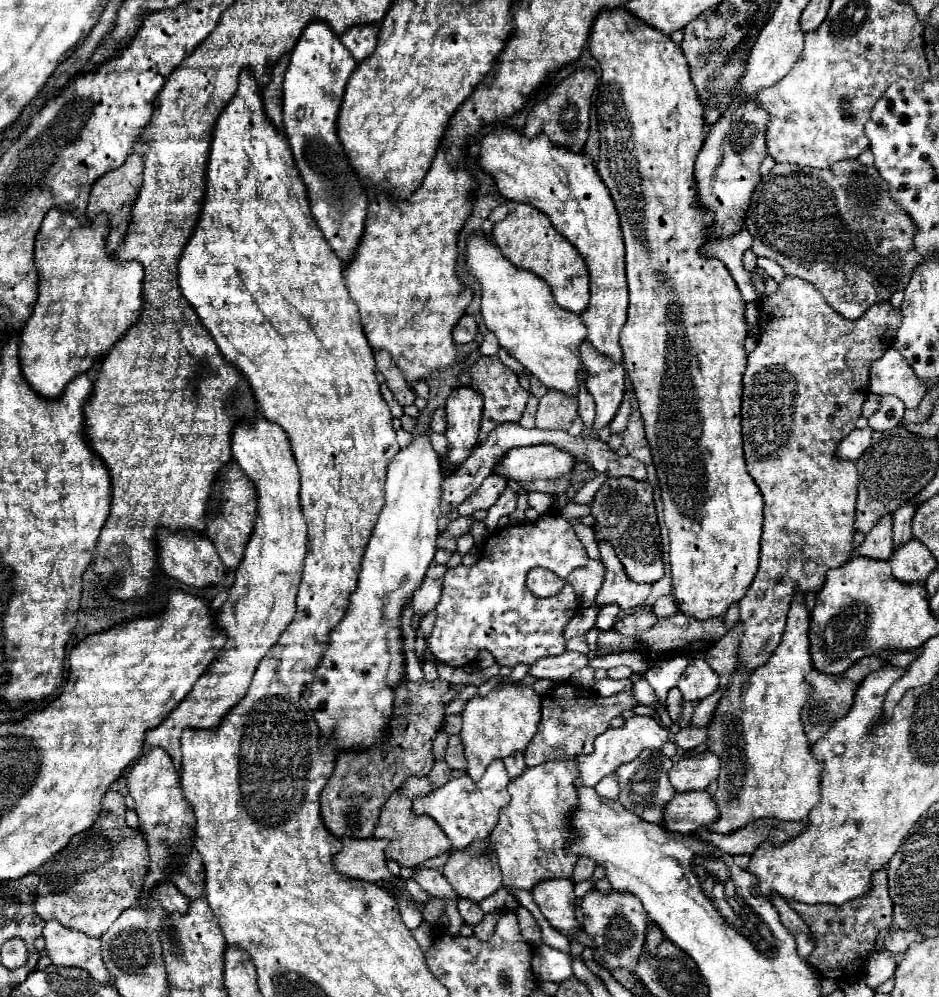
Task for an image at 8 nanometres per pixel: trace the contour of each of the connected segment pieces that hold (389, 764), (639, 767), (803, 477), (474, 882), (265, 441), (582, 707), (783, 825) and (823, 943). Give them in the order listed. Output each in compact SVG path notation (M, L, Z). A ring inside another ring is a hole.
M404 681L396 689L394 717L390 721L392 737L380 741L374 749L368 751L346 751L338 755L336 769L328 779L328 785L322 791L322 821L326 829L342 839L342 837L358 837L368 839L374 835L380 811L386 799L398 791L410 775L426 777L434 767L432 741L444 725L444 703L442 695L448 691L446 681Z
M644 749L638 759L634 759L632 763L626 763L624 767L620 767L620 771L616 771L616 775L620 779L620 797L618 799L624 799L624 807L628 807L630 811L636 811L636 815L640 815L642 819L660 825L664 803L668 799L672 799L672 795L674 795L674 787L668 781L670 767L672 767L672 759L662 755L658 749Z
M786 277L778 285L778 291L764 295L760 303L760 337L756 351L748 355L742 395L746 465L764 497L760 569L746 597L740 601L744 637L740 639L738 659L748 673L766 665L780 645L792 597L798 591L802 595L818 593L826 571L848 563L854 553L858 475L854 461L836 459L836 447L856 429L856 419L862 415L862 403L868 395L870 363L890 349L896 325L900 325L900 311L890 303L870 307L860 319L850 321L836 315L810 283L796 277Z
M486 839L472 843L468 851L454 851L442 873L458 895L476 903L498 891L502 881L498 857Z
M258 411L254 425L244 421L234 429L232 455L258 489L258 517L244 559L236 569L236 581L216 617L216 625L226 633L228 641L184 701L158 727L150 729L144 739L144 753L162 747L172 757L178 773L182 767L182 729L216 729L224 715L246 695L256 665L294 619L296 593L306 557L306 523L298 497L300 477L284 431L276 423L268 423Z
M572 683L556 685L548 695L542 697L542 721L538 727L536 737L528 745L526 751L526 765L536 767L540 763L558 759L566 761L576 755L588 755L594 751L594 739L610 727L610 721L616 715L622 715L626 709L634 709L638 701L634 699L632 687L622 689L612 697L602 697L592 689L576 687Z
M758 819L752 821L748 827L734 831L732 835L716 835L704 829L696 831L696 835L704 837L704 841L712 841L712 845L716 845L718 849L730 855L750 855L764 841L770 841L772 845L780 845L804 831L806 831L804 821L792 823L792 821L776 821L776 819L762 819L762 821Z
M886 869L876 871L872 891L862 895L860 899L852 899L852 903L844 903L844 907L824 907L824 905L804 905L790 903L790 907L808 923L818 947L808 957L810 965L822 973L822 977L830 979L858 979L862 975L862 967L856 963L866 961L866 957L874 951L874 943L880 931L888 931L892 927L892 901L888 897L888 879ZM858 907L872 907L876 911L858 911Z

